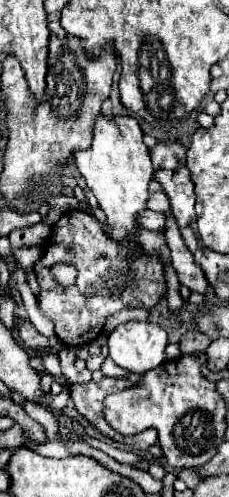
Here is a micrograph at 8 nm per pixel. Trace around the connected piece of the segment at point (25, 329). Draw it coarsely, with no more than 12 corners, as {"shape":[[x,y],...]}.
{"shape":[[23,321],[19,337],[25,347],[57,347],[55,337],[37,333],[31,321]]}

